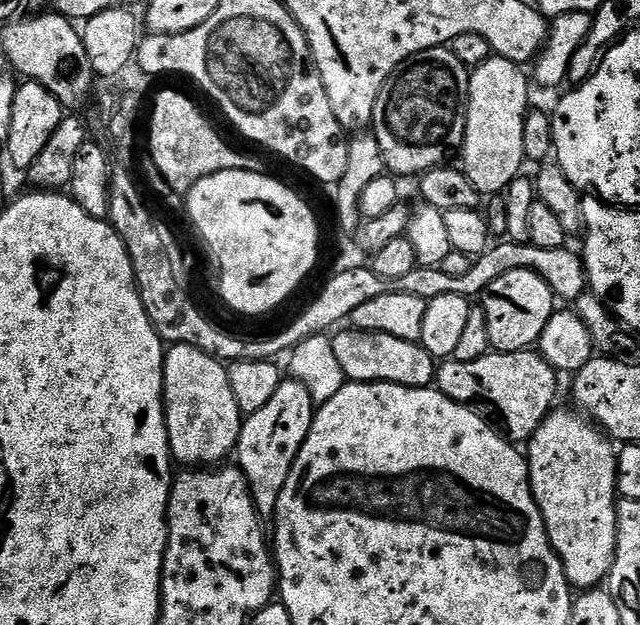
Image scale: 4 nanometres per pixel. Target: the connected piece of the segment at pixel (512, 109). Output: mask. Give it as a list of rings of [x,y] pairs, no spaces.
[[[491,57],[486,63],[472,68],[467,79],[467,110],[465,117],[465,145],[463,156],[463,170],[465,175],[475,185],[475,189],[481,192],[482,196],[500,196],[502,192],[513,184],[513,180],[522,174],[521,166],[526,166],[525,150],[523,149],[523,125],[525,117],[530,110],[528,103],[528,89],[530,80],[527,78],[520,66],[506,59]]]

